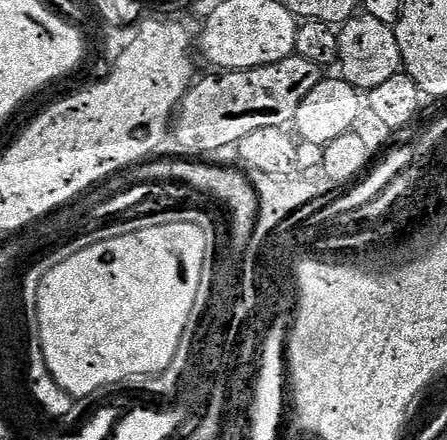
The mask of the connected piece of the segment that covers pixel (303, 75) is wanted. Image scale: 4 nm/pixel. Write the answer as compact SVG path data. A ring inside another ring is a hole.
M294 54L283 58L283 62L271 62L267 66L238 72L222 71L217 76L205 76L202 80L200 77L189 85L185 97L181 99L171 136L185 151L182 153L205 158L208 152L217 152L228 144L229 147L235 146L247 138L247 134L259 130L259 126L286 127L299 110L303 98L307 98L307 94L319 86L323 68Z

